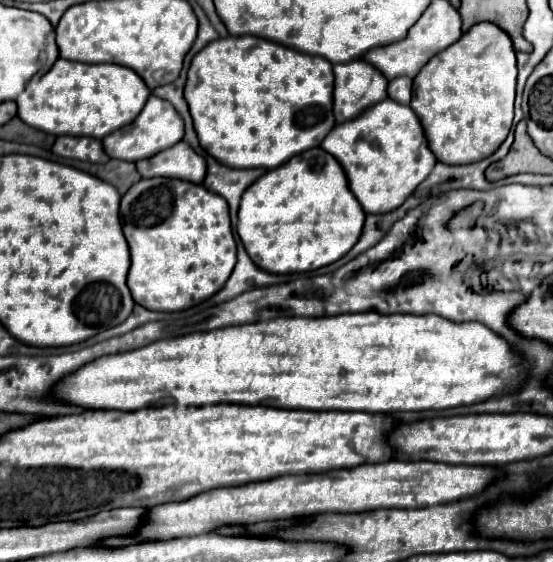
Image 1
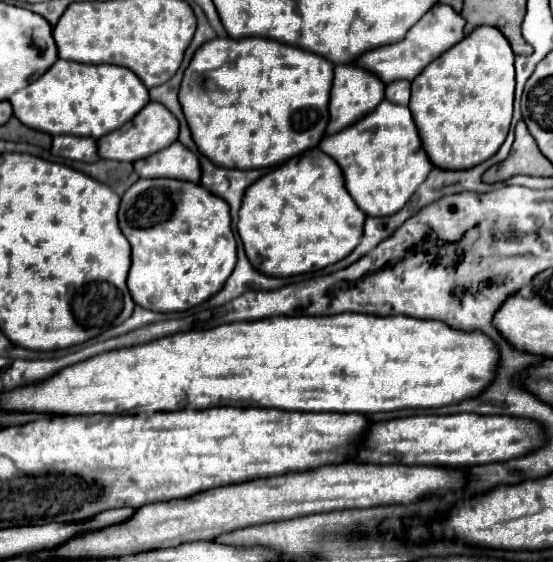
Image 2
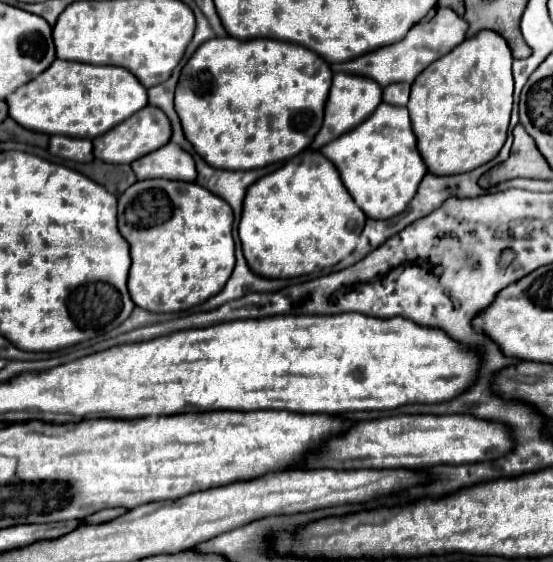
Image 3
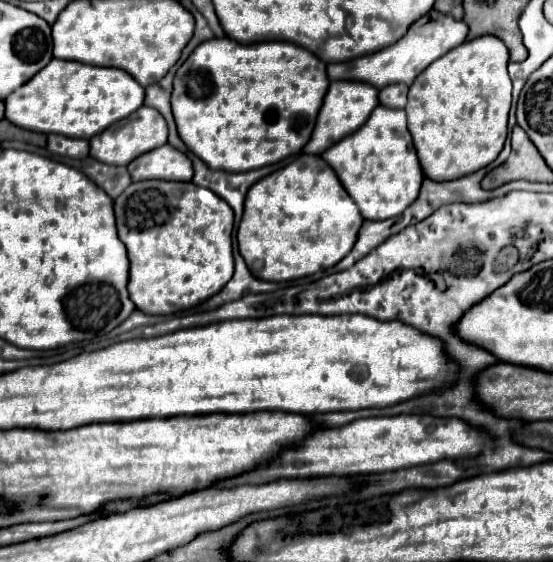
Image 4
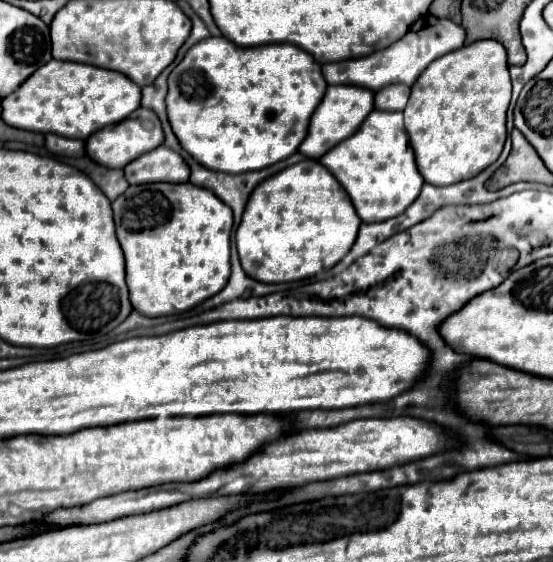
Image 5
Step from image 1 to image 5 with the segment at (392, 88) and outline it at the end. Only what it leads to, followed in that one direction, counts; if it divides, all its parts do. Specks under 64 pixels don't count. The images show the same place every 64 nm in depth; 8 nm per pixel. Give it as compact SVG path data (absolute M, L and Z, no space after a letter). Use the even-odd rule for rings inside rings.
M390 84L374 94L374 108L386 112L402 112L410 96L410 86L406 84Z

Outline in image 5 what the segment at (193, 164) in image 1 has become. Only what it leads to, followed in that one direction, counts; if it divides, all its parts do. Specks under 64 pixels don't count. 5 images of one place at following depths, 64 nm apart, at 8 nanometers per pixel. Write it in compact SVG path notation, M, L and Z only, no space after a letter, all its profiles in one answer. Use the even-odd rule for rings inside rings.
M160 146L126 164L124 176L128 184L146 184L146 182L150 184L160 180L184 182L188 180L188 166L180 154L166 146Z

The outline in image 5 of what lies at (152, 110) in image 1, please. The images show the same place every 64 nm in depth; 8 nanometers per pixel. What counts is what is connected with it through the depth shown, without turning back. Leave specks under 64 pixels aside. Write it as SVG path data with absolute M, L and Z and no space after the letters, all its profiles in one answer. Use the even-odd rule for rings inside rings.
M138 108L126 120L122 120L118 124L112 124L108 128L102 128L100 132L94 132L86 140L86 154L96 164L104 164L108 168L124 168L128 162L136 160L144 152L150 152L150 150L158 148L162 142L164 142L164 134L162 134L158 116L148 108Z

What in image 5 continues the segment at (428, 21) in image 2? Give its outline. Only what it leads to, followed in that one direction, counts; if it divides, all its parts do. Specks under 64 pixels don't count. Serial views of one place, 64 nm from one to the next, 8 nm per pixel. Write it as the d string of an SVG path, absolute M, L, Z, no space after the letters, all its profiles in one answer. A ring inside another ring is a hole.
M426 14L420 20L416 20L412 24L412 28L408 28L408 32L400 40L390 44L388 48L374 52L370 56L324 64L322 72L324 72L324 78L328 80L328 84L354 84L360 88L368 88L372 92L376 92L388 84L398 84L398 82L412 86L430 62L434 62L436 58L448 54L448 52L462 48L464 36L466 34L464 34L462 26L458 26L450 20L434 18L434 16Z

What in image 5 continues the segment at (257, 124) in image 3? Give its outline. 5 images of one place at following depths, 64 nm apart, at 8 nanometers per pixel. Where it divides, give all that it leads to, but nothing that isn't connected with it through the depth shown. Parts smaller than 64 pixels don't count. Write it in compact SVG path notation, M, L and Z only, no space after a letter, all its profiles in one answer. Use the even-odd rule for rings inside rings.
M208 38L192 46L168 76L166 112L180 146L208 170L254 172L272 166L298 150L306 138L310 116L326 90L322 66L292 44L240 48L226 38Z

